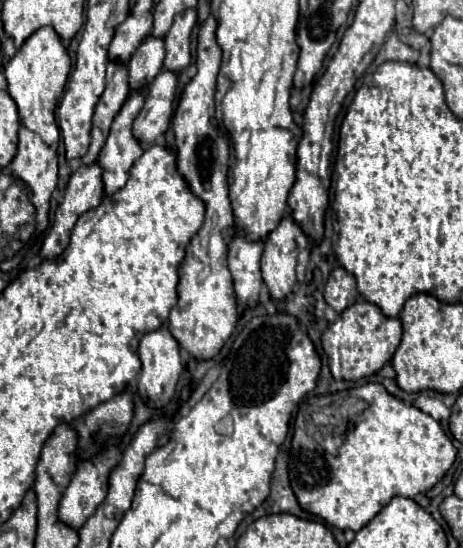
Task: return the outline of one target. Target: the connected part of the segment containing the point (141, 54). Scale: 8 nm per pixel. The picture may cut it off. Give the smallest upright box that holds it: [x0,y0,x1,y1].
[128,34,164,88]

